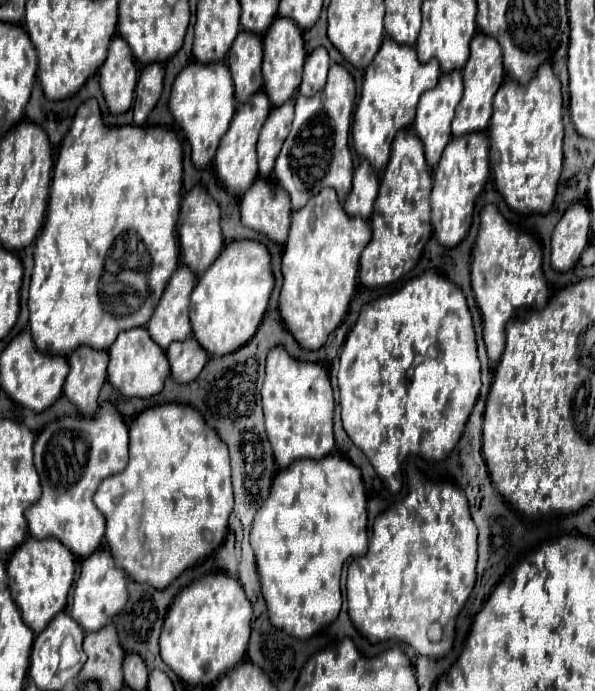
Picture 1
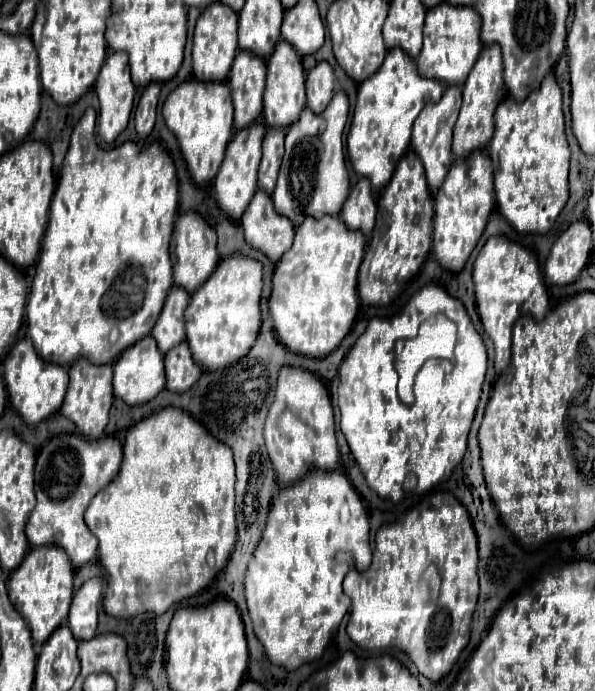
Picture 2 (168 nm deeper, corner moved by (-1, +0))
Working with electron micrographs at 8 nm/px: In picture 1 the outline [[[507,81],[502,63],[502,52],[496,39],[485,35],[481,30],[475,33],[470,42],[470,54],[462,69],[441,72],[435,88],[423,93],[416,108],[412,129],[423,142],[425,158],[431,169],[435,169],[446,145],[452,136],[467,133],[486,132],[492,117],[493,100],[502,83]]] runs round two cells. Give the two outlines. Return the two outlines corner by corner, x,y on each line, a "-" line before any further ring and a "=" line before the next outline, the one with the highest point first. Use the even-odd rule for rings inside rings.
481,30
475,33
470,42
470,54
462,68
464,84
463,98
455,108
451,123
452,136
459,137
467,133
486,132
492,117
493,100
502,83
507,81
502,63
502,52
496,39
485,35
=
452,69
449,73
441,72
438,84
435,88
423,93
419,98
418,108
416,108
415,120
412,129
417,137
423,142
425,148
425,158
431,169
435,169
446,145
452,139
451,123
454,118
455,108
461,98
463,98
464,84
462,79
462,69

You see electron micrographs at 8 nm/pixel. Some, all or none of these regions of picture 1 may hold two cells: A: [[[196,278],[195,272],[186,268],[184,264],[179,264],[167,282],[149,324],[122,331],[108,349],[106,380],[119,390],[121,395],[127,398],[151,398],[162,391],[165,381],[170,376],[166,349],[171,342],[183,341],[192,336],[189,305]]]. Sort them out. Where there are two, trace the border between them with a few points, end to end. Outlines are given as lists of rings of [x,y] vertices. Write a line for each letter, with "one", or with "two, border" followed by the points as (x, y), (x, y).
A: two, border (146, 326), (145, 328), (151, 339), (165, 350)

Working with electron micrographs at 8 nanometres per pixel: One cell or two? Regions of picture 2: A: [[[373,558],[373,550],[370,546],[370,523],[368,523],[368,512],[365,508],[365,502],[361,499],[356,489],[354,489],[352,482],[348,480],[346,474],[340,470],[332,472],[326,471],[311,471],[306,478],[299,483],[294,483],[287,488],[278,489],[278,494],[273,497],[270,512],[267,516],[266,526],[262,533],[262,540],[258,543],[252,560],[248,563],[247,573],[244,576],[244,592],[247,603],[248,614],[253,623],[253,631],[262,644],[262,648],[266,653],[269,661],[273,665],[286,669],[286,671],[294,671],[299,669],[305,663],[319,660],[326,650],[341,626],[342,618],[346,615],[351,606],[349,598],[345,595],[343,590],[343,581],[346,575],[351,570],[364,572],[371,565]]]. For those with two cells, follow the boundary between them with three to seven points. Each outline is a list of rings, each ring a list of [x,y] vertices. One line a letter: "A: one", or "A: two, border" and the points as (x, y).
A: one

